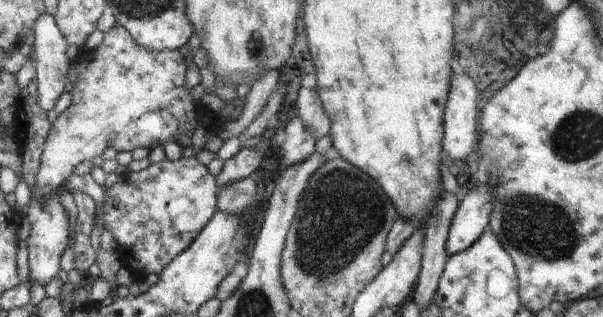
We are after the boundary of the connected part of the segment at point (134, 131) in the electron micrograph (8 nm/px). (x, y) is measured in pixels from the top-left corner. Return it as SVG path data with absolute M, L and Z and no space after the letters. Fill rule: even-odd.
M118 23L104 33L103 41L95 50L83 50L78 62L79 77L70 91L72 101L51 124L45 147L41 154L37 174L37 195L47 199L58 187L65 184L73 174L75 166L84 160L91 161L106 149L118 152L130 152L134 148L152 150L166 142L178 142L178 136L192 136L196 128L203 127L214 134L221 134L224 122L211 109L200 101L194 100L186 86L187 64L178 49L151 51L139 45Z

